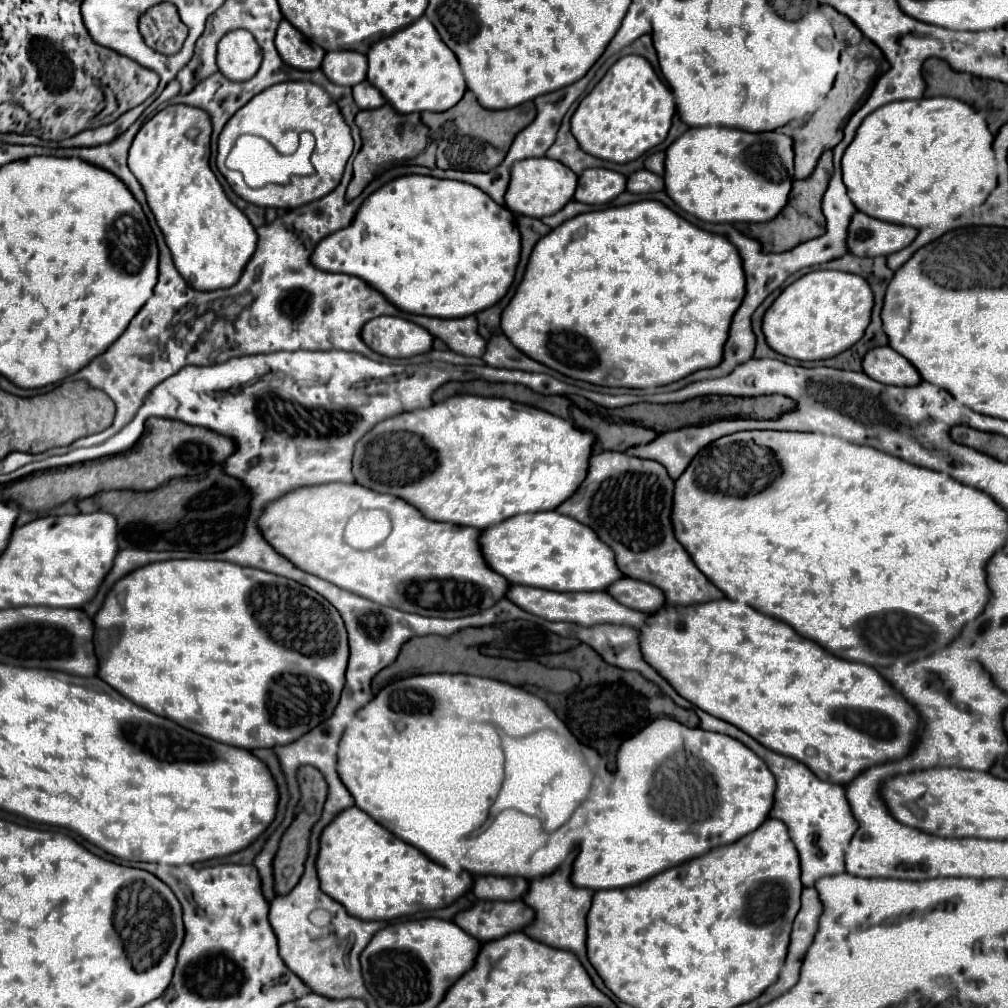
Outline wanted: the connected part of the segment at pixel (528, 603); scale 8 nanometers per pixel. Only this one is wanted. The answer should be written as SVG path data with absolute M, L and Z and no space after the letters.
M512 586L510 592L506 594L508 600L512 600L516 606L520 606L522 610L540 616L544 620L552 620L552 622L572 622L572 624L580 624L580 626L596 626L602 622L614 622L614 624L622 624L622 626L630 626L630 628L640 628L646 624L646 620L652 614L646 612L636 612L630 610L626 606L622 606L618 600L610 598L608 592L552 592L552 590L544 590L544 588L532 588L532 586Z

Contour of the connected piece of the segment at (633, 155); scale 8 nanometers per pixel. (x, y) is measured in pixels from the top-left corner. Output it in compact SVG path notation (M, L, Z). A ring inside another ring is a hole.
M624 56L580 102L572 116L572 134L584 152L624 164L640 158L666 138L674 112L674 96L656 76L652 64L642 56Z

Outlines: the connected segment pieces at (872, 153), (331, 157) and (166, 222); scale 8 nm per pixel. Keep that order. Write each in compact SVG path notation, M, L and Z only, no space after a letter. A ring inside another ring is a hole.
M938 96L890 102L864 118L854 142L846 148L842 158L844 184L850 200L860 212L884 222L922 230L958 218L964 212L978 208L988 198L998 184L992 142L994 136L990 134L984 116L956 98Z
M282 82L282 84L274 84L270 88L266 88L262 94L256 94L246 106L242 106L224 126L224 130L220 132L218 138L218 156L216 156L216 166L220 170L220 174L228 180L228 184L232 186L232 190L244 198L250 204L262 206L262 208L284 208L284 210L292 210L304 204L310 204L318 198L324 198L326 194L330 194L342 180L346 162L352 154L352 136L350 136L350 128L344 122L338 104L326 94L324 88L320 88L314 82ZM300 132L312 132L316 138L316 148L314 148L314 168L316 174L314 176L306 176L306 178L292 178L292 182L288 186L262 186L262 188L248 188L246 182L242 180L242 174L232 172L224 166L224 160L230 152L230 148L234 146L236 138L242 134L256 134L266 138L276 150L280 152L290 152L294 150L294 142L298 142L298 134Z
M184 104L168 106L140 128L128 158L172 252L176 270L188 286L202 292L234 286L258 244L254 226L226 198L210 170L210 132L210 118L204 110Z

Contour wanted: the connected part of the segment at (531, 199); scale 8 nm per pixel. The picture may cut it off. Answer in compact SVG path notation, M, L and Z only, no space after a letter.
M526 158L512 166L512 178L506 192L506 206L524 216L544 218L564 208L574 196L578 186L578 176L558 160L550 158Z

